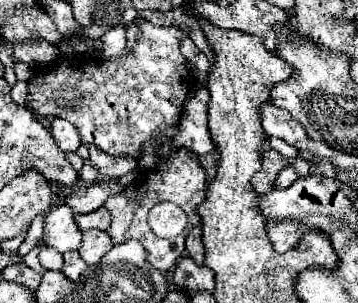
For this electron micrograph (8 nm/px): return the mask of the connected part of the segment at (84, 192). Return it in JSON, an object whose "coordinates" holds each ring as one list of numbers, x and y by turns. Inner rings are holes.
{"coordinates":[[97,181,93,185,81,187,73,195,65,197,63,203,67,203,75,215,79,215,79,213,91,213,91,211,103,207,103,203,105,203,107,197,119,195,121,191,123,191,123,185,119,185,115,181]]}

